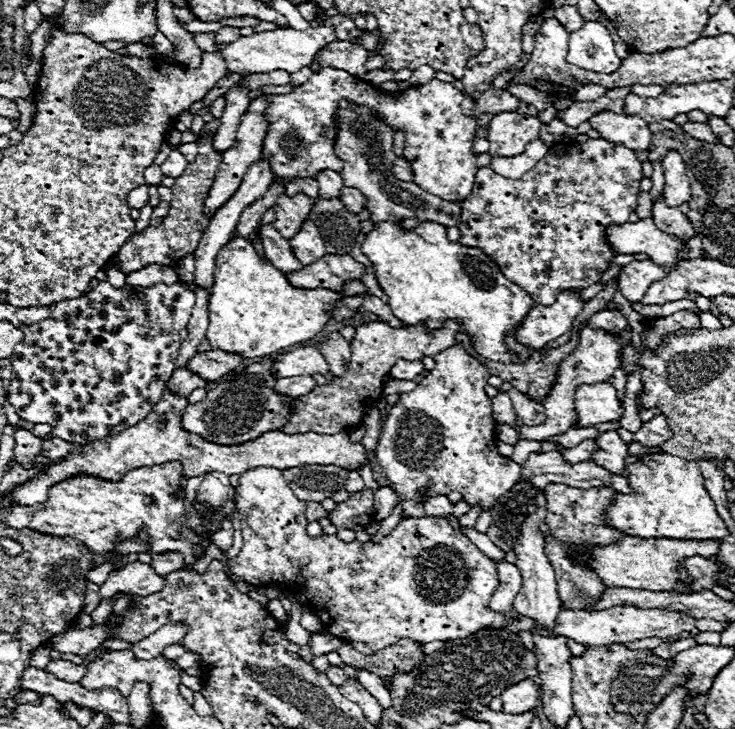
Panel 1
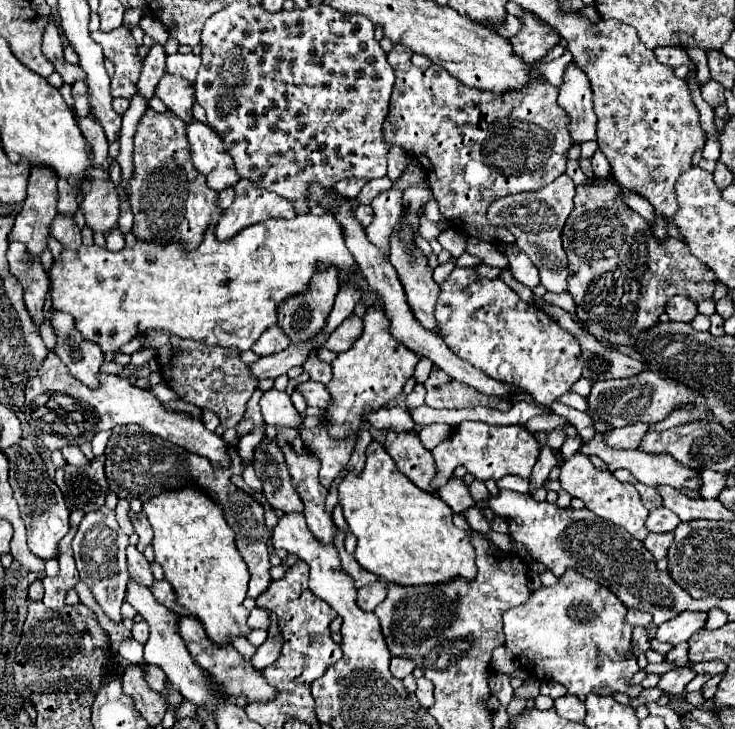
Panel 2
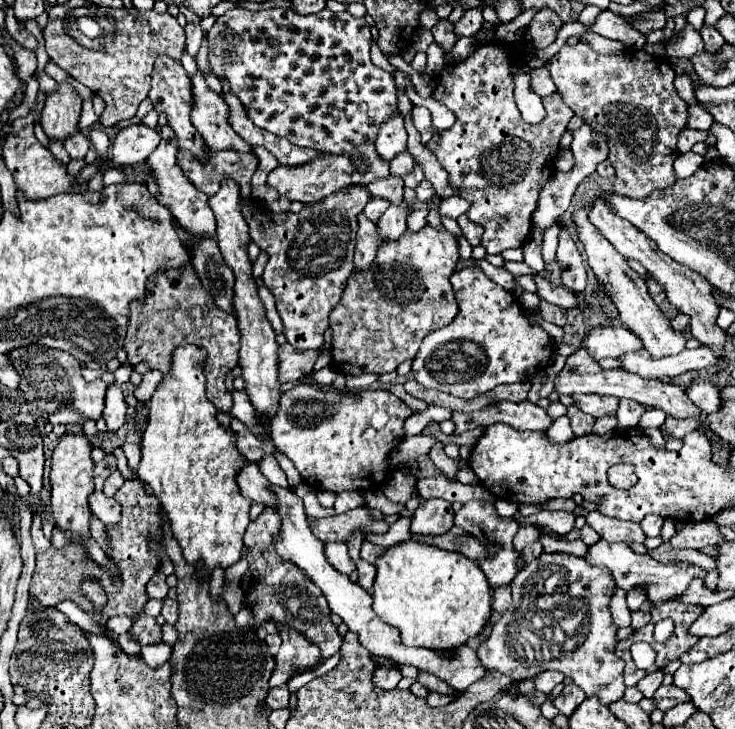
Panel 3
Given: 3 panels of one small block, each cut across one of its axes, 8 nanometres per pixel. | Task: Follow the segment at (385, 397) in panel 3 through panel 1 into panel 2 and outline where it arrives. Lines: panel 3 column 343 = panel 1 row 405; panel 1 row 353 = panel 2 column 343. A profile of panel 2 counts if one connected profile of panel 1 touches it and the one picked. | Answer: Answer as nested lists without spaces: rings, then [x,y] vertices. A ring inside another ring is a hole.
[[[318,426],[314,430],[302,430],[300,432],[304,444],[310,446],[312,454],[322,462],[320,468],[320,482],[328,488],[330,482],[344,470],[344,466],[350,460],[350,454],[354,450],[356,436],[348,436],[346,440],[332,440],[328,432]]]

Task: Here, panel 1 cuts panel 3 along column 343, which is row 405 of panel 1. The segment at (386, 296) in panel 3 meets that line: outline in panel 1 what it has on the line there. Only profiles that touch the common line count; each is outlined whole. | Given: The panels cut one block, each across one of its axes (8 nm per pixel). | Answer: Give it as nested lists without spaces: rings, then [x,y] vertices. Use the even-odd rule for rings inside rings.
[[[444,320],[444,324],[440,328],[426,328],[426,324],[416,324],[416,326],[400,326],[400,328],[392,328],[386,322],[370,322],[364,326],[356,328],[356,338],[352,340],[352,360],[348,362],[348,372],[344,372],[344,376],[336,376],[332,382],[328,382],[326,386],[316,386],[312,392],[308,392],[306,396],[302,396],[296,404],[296,414],[292,414],[290,424],[284,426],[284,432],[288,434],[296,434],[296,432],[318,432],[318,434],[336,434],[340,432],[344,426],[360,426],[362,418],[366,416],[366,412],[378,402],[378,398],[382,396],[382,380],[384,376],[390,372],[390,368],[396,364],[398,358],[404,360],[422,360],[424,356],[436,356],[438,352],[450,348],[456,342],[456,334],[460,332],[460,320]]]

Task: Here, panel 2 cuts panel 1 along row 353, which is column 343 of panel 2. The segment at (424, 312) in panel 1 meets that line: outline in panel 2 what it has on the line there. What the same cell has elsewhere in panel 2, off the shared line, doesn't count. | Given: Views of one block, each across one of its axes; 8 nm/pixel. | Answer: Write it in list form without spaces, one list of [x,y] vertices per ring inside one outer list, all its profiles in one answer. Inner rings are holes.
[[[372,442],[366,448],[366,464],[360,474],[356,470],[346,472],[346,476],[338,486],[338,494],[350,532],[358,540],[354,556],[368,572],[380,576],[382,580],[404,586],[438,584],[452,580],[456,576],[464,576],[472,580],[476,576],[474,548],[468,542],[468,534],[454,526],[452,508],[448,508],[448,504],[440,500],[440,496],[430,492],[420,492],[414,484],[410,484],[410,480],[396,468],[396,462],[392,460],[392,456],[388,456],[386,448],[380,442]]]

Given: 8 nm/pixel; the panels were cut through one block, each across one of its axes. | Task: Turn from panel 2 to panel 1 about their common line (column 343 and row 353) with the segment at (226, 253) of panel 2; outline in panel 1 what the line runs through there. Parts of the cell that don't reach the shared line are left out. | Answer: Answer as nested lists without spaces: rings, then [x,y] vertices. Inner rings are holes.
[[[234,238],[218,252],[206,340],[216,350],[240,354],[244,358],[264,358],[292,344],[312,340],[330,320],[326,304],[338,300],[340,294],[334,290],[292,288],[284,272],[274,268],[268,260],[260,262],[252,242],[246,238]]]

